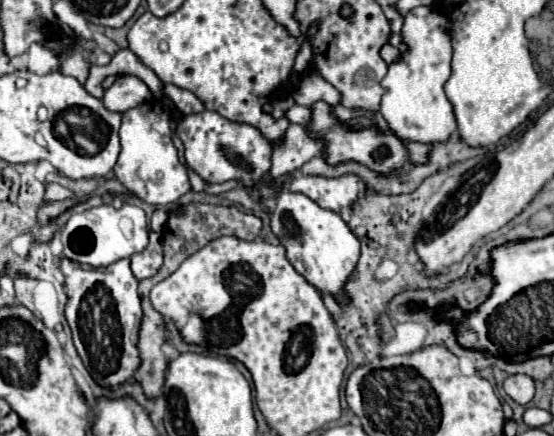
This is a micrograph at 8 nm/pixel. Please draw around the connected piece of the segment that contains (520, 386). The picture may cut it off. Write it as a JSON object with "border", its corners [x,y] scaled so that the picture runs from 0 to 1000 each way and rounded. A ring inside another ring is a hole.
{"border":[[[924,860],[910,874],[910,897],[939,929],[949,929],[964,911],[964,874],[953,860]]]}

